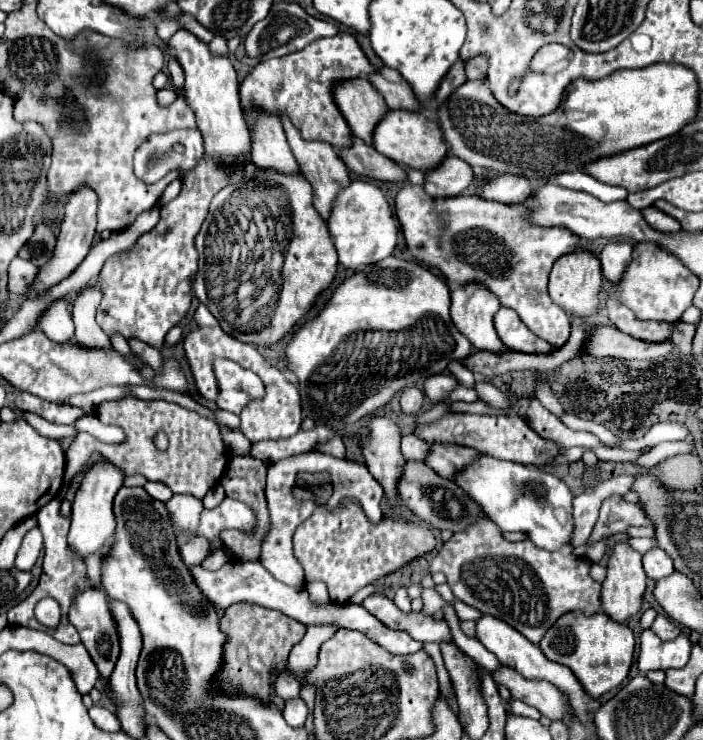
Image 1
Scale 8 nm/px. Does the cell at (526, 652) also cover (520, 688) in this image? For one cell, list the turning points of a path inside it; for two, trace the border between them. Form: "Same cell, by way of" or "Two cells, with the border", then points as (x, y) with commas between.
Two cells, with the border (500, 665), (511, 667), (512, 670), (518, 671), (524, 678), (548, 681), (562, 692)

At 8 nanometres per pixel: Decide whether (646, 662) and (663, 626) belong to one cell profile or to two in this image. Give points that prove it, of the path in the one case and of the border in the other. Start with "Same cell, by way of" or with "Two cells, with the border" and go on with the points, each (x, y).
Two cells, with the border (651, 629), (663, 641), (672, 641), (673, 639), (676, 639), (684, 631)

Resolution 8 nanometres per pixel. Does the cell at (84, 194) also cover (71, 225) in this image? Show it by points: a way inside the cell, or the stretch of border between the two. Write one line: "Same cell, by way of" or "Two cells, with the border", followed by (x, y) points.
Same cell, by way of (70, 224)

